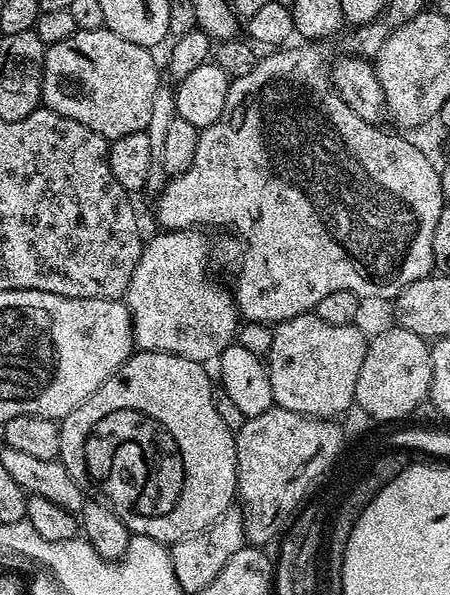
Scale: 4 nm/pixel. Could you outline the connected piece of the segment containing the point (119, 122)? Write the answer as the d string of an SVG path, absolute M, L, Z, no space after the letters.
M107 28L77 30L66 40L44 51L43 105L70 120L78 120L78 124L86 124L86 128L109 140L147 130L150 108L154 108L154 92L158 92L162 85L162 70L156 67L156 58L152 54L155 53L149 47L130 44L130 40L122 40L122 36Z

